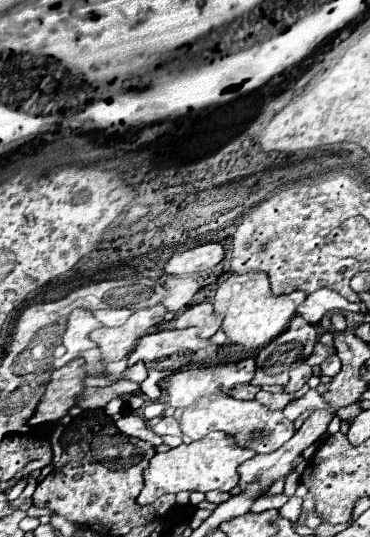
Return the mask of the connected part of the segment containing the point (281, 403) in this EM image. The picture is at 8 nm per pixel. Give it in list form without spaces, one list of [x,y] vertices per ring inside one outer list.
[[[305,384],[296,393],[270,393],[270,391],[260,389],[260,391],[258,391],[258,395],[256,395],[256,401],[260,401],[260,403],[268,405],[270,409],[284,409],[290,401],[302,397],[309,390],[310,387],[308,384]]]

